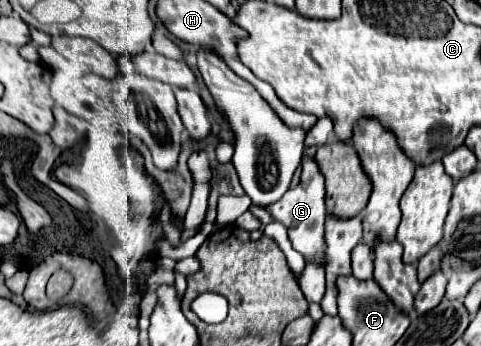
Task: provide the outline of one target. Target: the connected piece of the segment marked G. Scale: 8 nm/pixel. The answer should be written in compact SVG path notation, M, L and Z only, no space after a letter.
M303 155L301 159L301 183L287 191L283 199L269 205L267 211L287 227L289 239L293 243L293 249L297 249L307 261L319 261L325 263L325 239L323 239L323 223L325 223L325 177L315 161L315 157Z

